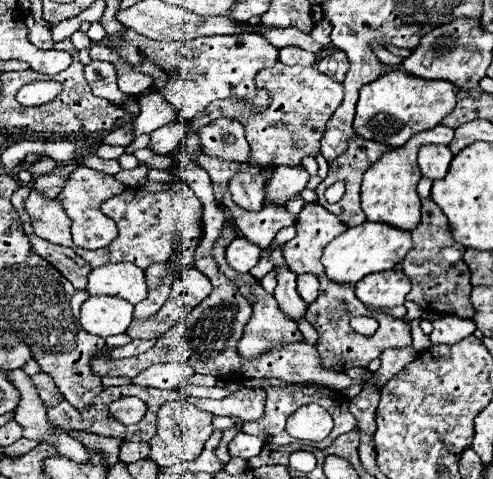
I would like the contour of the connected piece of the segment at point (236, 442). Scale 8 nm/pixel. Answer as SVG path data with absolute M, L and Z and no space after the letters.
M240 431L228 443L228 451L230 451L230 455L236 455L236 457L242 457L242 459L248 461L262 451L262 445L264 445L264 441L260 437L254 437L254 435L248 435L248 433Z

